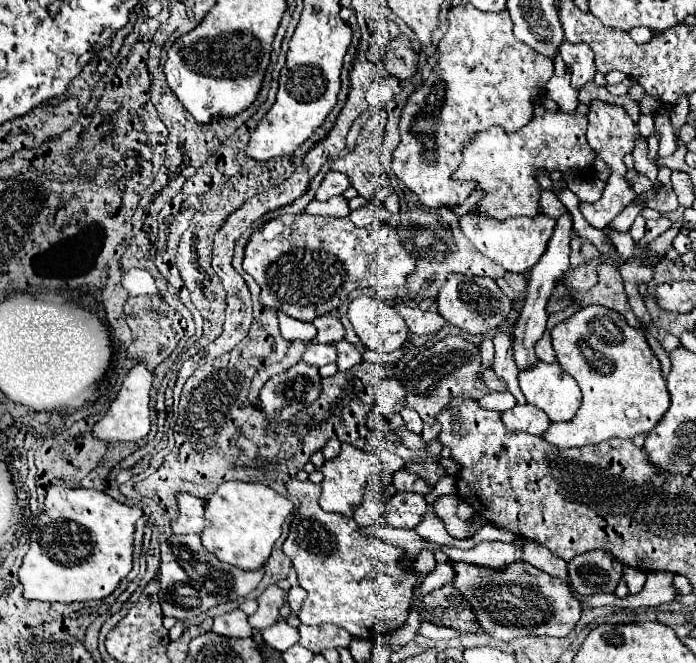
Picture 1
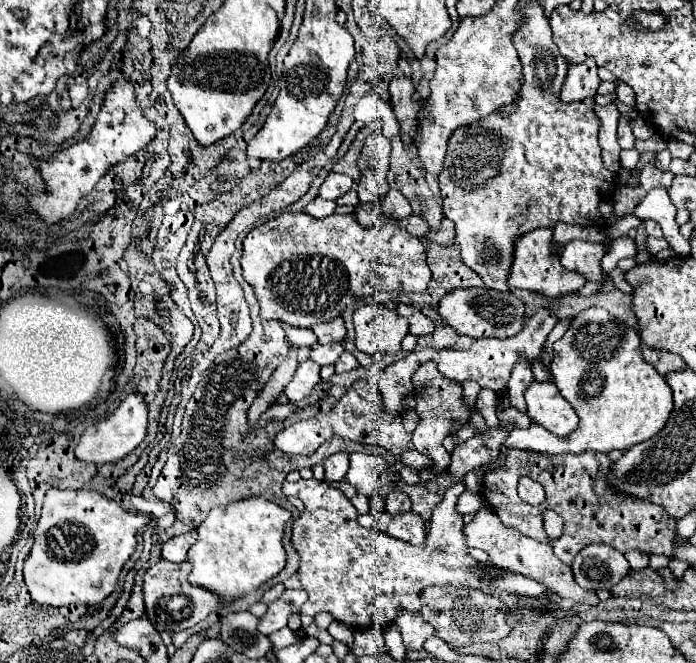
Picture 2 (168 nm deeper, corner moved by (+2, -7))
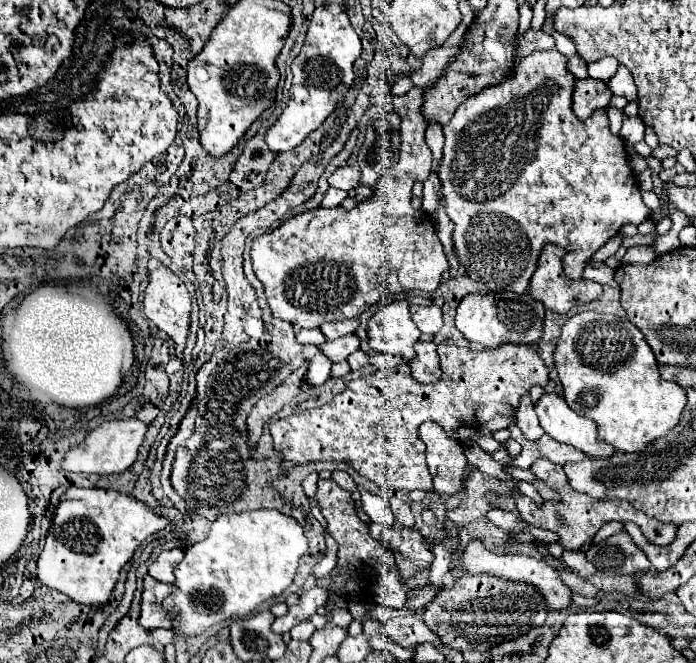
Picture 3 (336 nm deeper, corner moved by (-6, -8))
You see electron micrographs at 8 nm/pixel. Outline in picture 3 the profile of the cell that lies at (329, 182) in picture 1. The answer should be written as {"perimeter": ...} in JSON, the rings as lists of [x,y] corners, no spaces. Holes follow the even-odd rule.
{"perimeter":[[[342,166],[338,168],[330,178],[328,178],[328,184],[334,186],[334,188],[340,188],[340,190],[352,190],[360,184],[360,174],[358,174],[358,168],[356,166]]]}

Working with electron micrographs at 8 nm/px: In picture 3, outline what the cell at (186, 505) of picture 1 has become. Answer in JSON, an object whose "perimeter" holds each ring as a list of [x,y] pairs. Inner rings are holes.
{"perimeter":[[[184,548],[166,550],[166,552],[162,552],[162,554],[158,556],[156,562],[150,564],[148,574],[154,576],[154,578],[160,580],[160,582],[174,582],[174,580],[176,580],[174,572],[176,572],[178,564],[182,562],[182,558],[184,558]]]}

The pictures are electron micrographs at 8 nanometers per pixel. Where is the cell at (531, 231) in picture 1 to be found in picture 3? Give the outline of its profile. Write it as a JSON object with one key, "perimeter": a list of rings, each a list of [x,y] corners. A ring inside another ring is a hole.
{"perimeter":[[[546,244],[542,248],[540,258],[538,258],[536,272],[530,278],[530,296],[534,300],[542,302],[552,312],[558,312],[558,314],[566,314],[570,308],[580,306],[580,304],[588,304],[588,302],[596,300],[602,294],[602,286],[598,282],[594,282],[594,280],[584,280],[584,278],[572,280],[572,278],[568,278],[564,274],[564,262],[562,262],[564,256],[566,256],[566,250],[554,246],[554,244]]]}

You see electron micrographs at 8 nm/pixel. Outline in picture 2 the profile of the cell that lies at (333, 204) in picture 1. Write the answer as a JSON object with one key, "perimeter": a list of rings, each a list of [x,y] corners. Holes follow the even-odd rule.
{"perimeter":[[[316,197],[316,199],[312,199],[312,201],[308,203],[306,213],[312,215],[312,217],[322,219],[322,217],[332,215],[334,209],[336,209],[336,203],[334,203],[334,201],[326,201],[326,199],[322,199],[322,197]]]}

